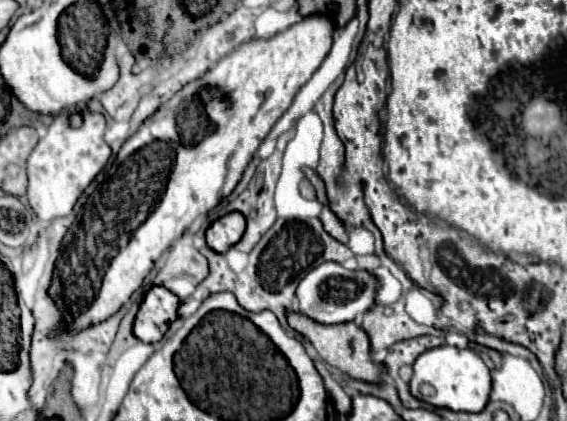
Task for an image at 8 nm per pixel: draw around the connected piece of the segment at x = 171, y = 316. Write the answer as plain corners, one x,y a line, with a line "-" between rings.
153,286
145,294
145,300
135,316
133,334
141,342
159,342
167,332
167,324
175,320
177,306
179,300
173,292
169,292
165,286

